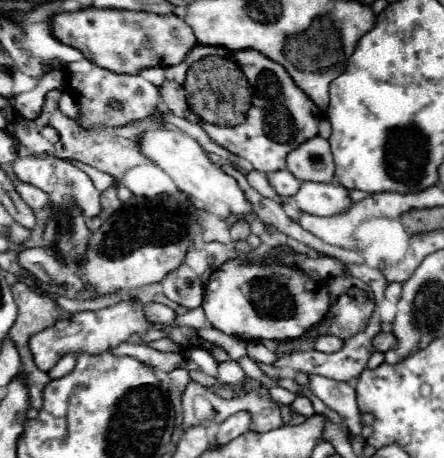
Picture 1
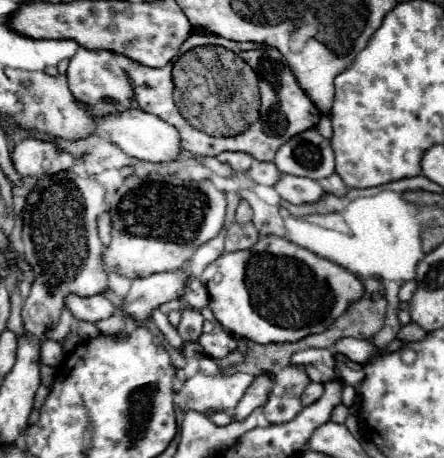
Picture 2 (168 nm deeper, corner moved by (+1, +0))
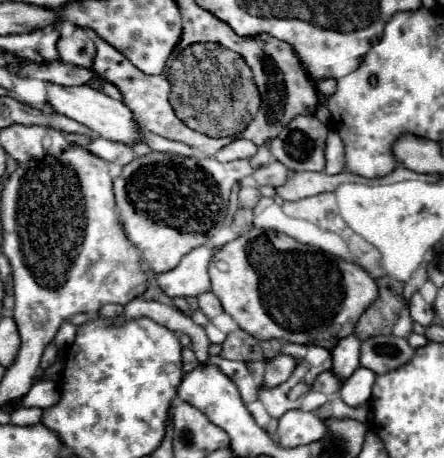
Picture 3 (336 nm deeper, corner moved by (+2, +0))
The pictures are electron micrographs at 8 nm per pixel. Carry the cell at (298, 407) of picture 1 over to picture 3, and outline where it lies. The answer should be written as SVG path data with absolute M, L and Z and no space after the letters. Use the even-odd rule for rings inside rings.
M331 370L323 372L317 376L315 384L313 384L313 390L319 390L323 394L335 394L341 390L341 380L337 380L337 376L333 376Z

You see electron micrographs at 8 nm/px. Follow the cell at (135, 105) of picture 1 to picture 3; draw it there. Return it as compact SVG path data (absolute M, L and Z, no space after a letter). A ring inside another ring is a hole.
M75 28L75 32L69 38L61 36L57 42L57 50L63 62L83 68L91 68L95 58L95 44L85 28Z

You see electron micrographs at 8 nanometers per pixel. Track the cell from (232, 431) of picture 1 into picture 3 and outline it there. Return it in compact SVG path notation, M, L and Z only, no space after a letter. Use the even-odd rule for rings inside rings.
M279 354L273 360L269 360L267 372L265 372L265 378L263 378L263 386L277 386L277 384L285 382L291 376L297 362L299 360L293 360L293 356L285 356L285 354Z

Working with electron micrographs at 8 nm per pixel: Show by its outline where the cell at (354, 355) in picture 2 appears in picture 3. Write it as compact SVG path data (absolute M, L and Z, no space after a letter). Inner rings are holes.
M373 336L361 346L361 366L373 370L375 374L385 374L397 370L413 358L415 348L409 346L407 338L399 336Z

